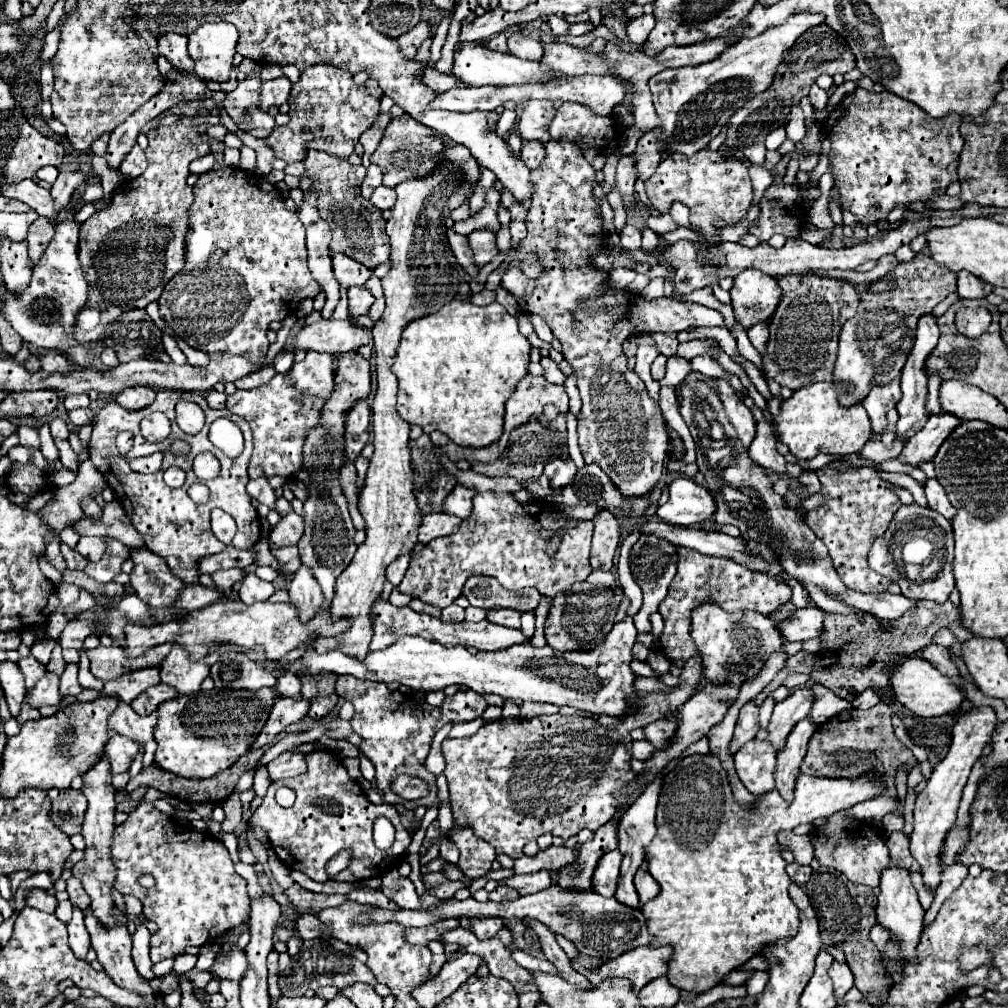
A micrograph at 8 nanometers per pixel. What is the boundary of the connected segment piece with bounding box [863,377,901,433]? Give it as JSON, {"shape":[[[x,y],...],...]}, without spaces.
{"shape":[[[899,377],[887,385],[879,385],[871,389],[871,393],[865,397],[863,407],[867,409],[871,423],[873,423],[873,433],[881,433],[887,427],[887,417],[885,413],[893,409],[901,397],[901,387],[899,387]]]}

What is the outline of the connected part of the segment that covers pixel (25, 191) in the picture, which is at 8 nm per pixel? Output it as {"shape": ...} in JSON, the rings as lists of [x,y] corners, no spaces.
{"shape":[[[33,179],[21,181],[19,185],[3,185],[1,193],[9,199],[19,199],[19,201],[27,203],[29,207],[33,207],[43,217],[57,219],[61,213],[59,209],[55,209],[55,201],[51,199],[49,189],[39,187],[37,183],[33,183]]]}

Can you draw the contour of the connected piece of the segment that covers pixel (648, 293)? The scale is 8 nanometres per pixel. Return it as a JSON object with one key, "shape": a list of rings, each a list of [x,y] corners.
{"shape":[[[653,279],[641,293],[645,299],[657,299],[663,295],[663,279]]]}

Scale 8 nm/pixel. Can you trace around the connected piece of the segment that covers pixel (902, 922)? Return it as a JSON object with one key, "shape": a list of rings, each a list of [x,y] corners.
{"shape":[[[885,867],[881,869],[881,893],[877,903],[877,921],[891,931],[891,937],[899,937],[903,941],[903,949],[907,949],[907,961],[915,961],[915,947],[919,943],[923,931],[923,907],[917,899],[917,891],[911,885],[911,877],[907,869],[901,867]]]}

